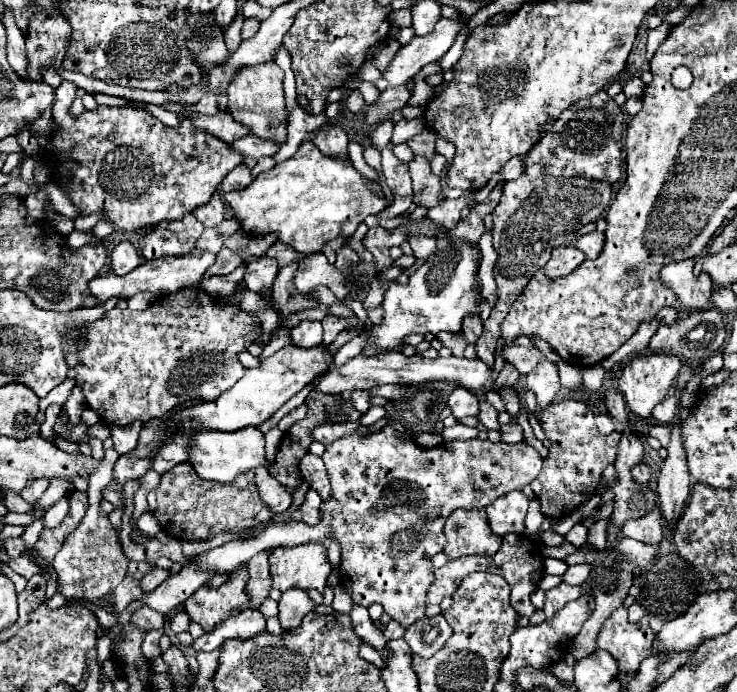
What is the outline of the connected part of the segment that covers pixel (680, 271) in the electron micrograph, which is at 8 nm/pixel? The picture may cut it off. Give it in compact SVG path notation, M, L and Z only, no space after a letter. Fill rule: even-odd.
M694 260L666 264L660 270L662 284L672 290L688 310L708 310L712 308L710 278L706 278L706 274L694 278L692 268Z

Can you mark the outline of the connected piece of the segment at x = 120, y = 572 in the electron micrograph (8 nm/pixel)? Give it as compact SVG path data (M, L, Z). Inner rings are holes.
M112 447L105 450L103 463L96 473L88 478L88 512L82 518L80 526L66 538L62 550L56 554L52 562L54 570L58 574L58 592L70 600L88 600L94 602L106 594L110 594L126 576L128 570L128 558L124 556L118 534L110 520L100 511L100 501L103 499L101 489L108 485L112 479L113 467L120 457L119 453Z

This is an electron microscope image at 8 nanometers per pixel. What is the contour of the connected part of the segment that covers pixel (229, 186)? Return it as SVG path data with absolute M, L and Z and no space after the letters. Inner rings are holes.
M242 162L238 164L230 174L226 174L226 178L222 180L222 194L224 192L232 192L232 190L244 190L246 186L252 184L252 174L250 174L250 168Z

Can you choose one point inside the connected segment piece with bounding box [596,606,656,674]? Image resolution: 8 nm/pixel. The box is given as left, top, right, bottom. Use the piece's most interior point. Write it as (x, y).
(630, 643)

